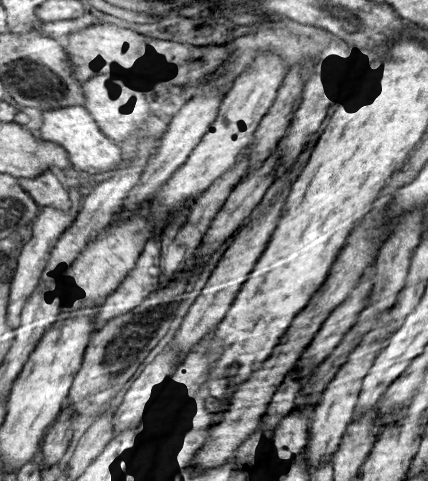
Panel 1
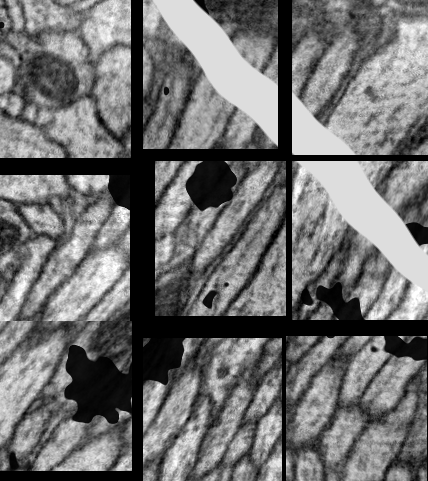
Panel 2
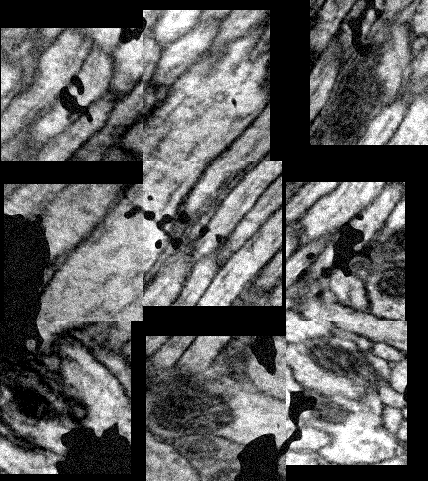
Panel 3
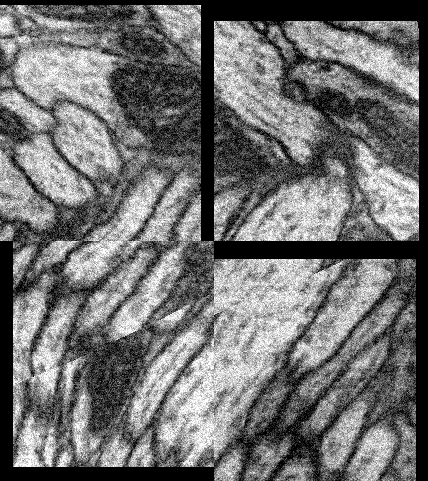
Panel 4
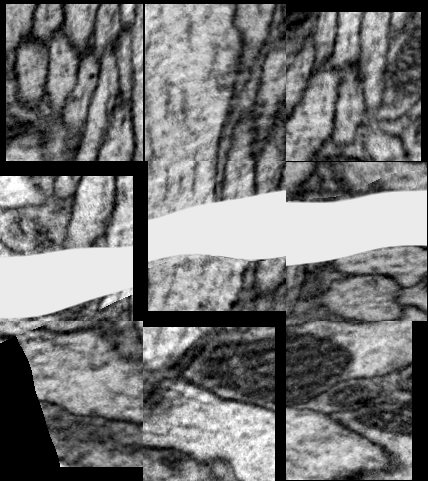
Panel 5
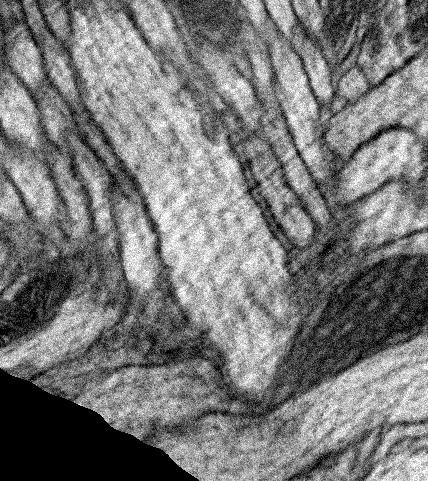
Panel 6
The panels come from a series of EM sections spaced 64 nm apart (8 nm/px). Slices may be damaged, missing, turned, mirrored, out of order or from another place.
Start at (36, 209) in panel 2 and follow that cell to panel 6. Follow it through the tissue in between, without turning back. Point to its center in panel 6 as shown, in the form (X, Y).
(349, 86)

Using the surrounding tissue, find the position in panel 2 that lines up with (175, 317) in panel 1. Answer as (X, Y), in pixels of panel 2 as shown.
(201, 278)

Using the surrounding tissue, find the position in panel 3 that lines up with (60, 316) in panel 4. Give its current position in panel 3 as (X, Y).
(319, 189)

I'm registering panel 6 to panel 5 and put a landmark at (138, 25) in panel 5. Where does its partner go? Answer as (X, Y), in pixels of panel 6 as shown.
(100, 119)

